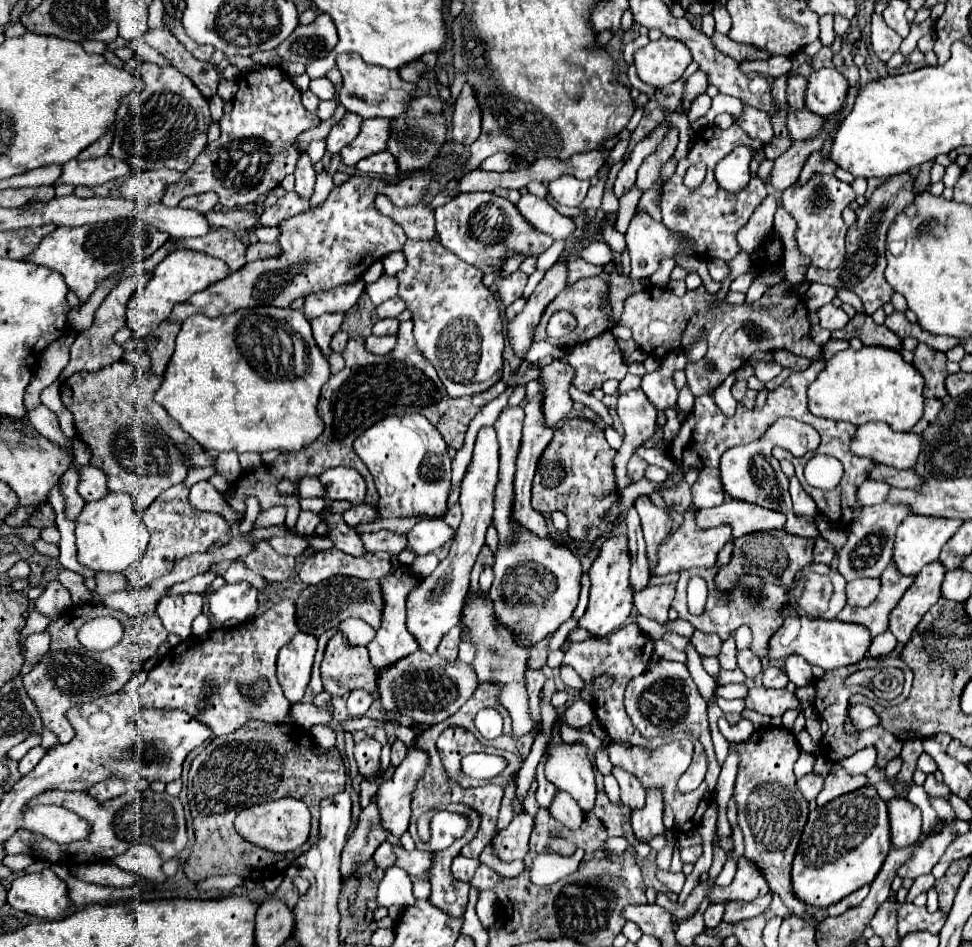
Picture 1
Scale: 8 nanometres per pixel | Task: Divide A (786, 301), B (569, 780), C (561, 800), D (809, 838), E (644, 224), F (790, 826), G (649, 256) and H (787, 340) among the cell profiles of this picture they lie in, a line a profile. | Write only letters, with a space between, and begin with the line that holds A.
A H
B
C
D
E G
F

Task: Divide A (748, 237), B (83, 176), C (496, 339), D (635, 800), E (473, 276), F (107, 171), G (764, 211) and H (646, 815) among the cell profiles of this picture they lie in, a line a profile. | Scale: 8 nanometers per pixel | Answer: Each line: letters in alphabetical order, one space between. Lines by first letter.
A G
B F
C E
D
H

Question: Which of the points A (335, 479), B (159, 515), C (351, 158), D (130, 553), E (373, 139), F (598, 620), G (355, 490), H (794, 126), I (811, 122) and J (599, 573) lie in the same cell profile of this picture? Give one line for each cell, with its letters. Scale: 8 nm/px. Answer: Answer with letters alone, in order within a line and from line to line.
A G
B
C E
D
F J
H I

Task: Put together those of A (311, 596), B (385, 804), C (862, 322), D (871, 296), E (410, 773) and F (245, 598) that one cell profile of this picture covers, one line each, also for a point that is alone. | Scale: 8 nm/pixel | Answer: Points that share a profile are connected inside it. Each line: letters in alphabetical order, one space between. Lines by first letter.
A
B E
C
D
F

